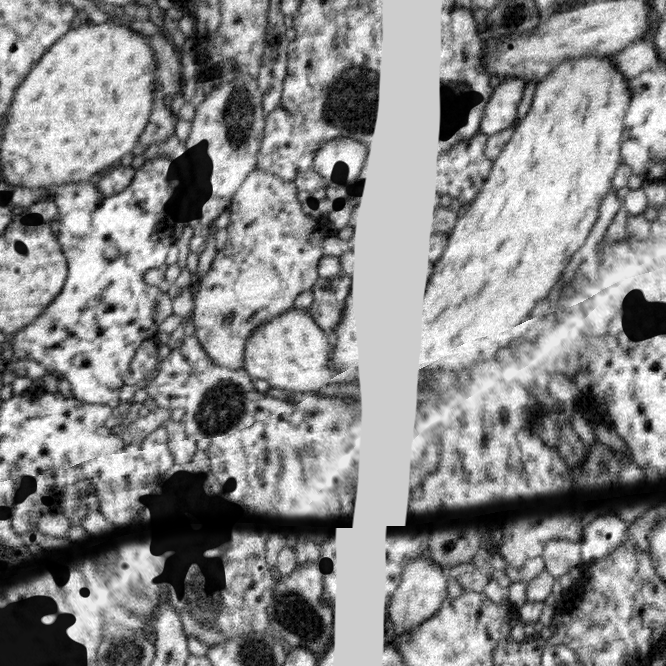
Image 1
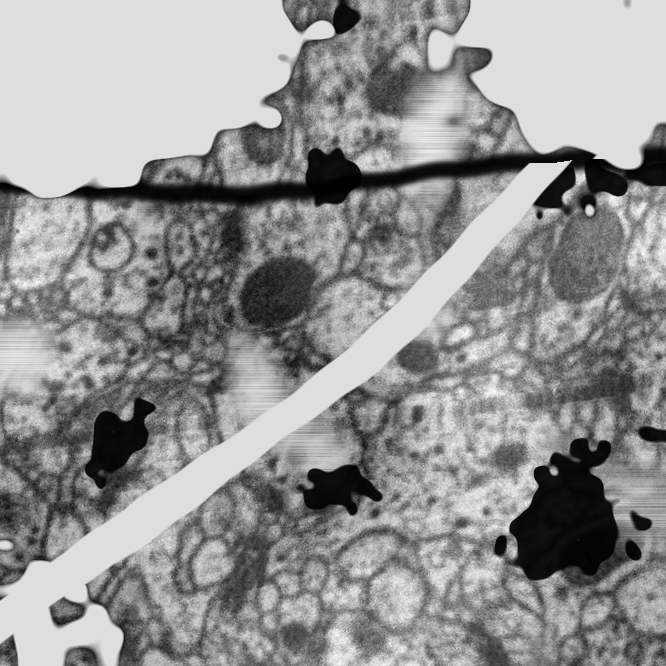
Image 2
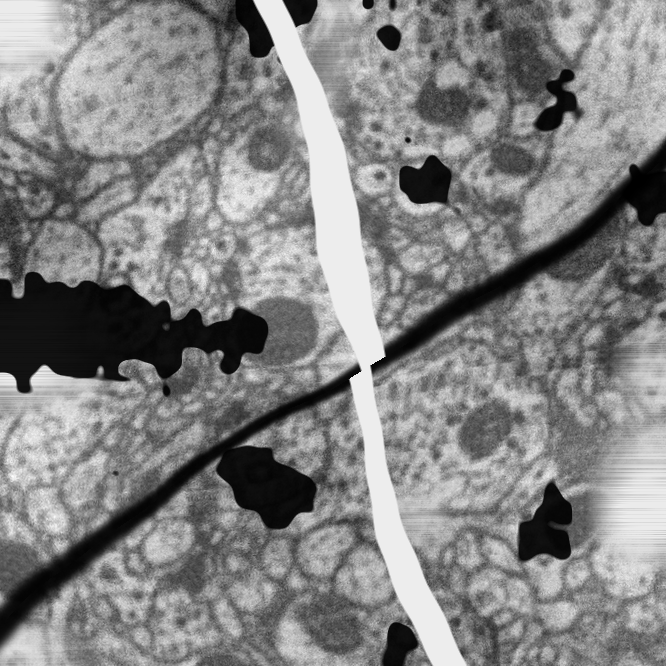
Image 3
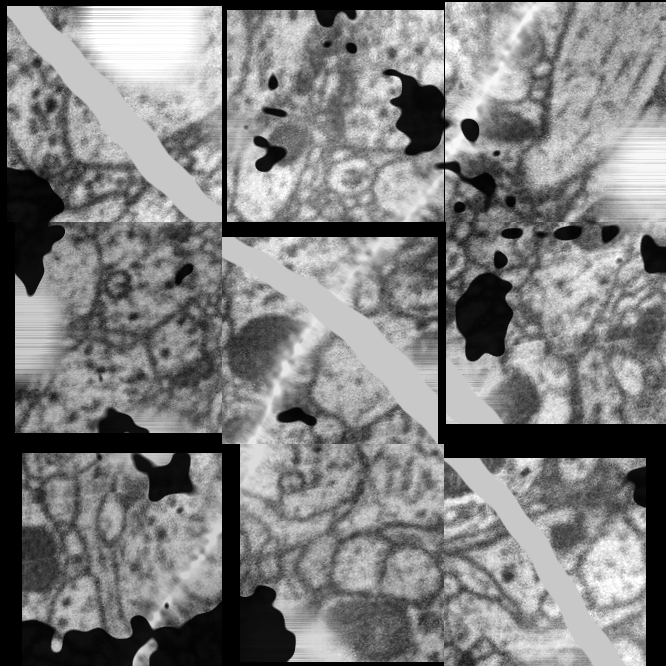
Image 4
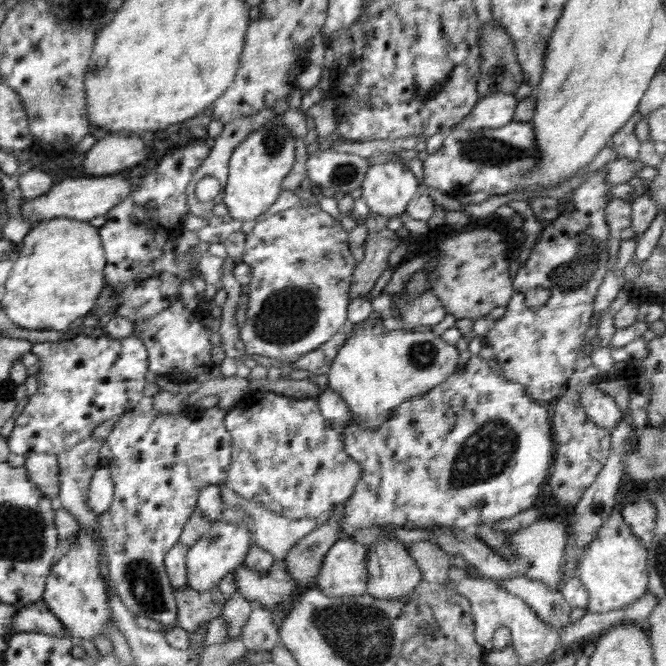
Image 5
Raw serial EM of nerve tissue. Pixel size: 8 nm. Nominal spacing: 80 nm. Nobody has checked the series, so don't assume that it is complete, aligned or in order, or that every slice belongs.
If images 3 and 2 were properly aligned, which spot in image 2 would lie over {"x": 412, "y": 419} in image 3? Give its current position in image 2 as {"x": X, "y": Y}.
{"x": 432, "y": 442}

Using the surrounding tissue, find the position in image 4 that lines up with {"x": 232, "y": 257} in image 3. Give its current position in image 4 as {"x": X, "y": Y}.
{"x": 227, "y": 276}

